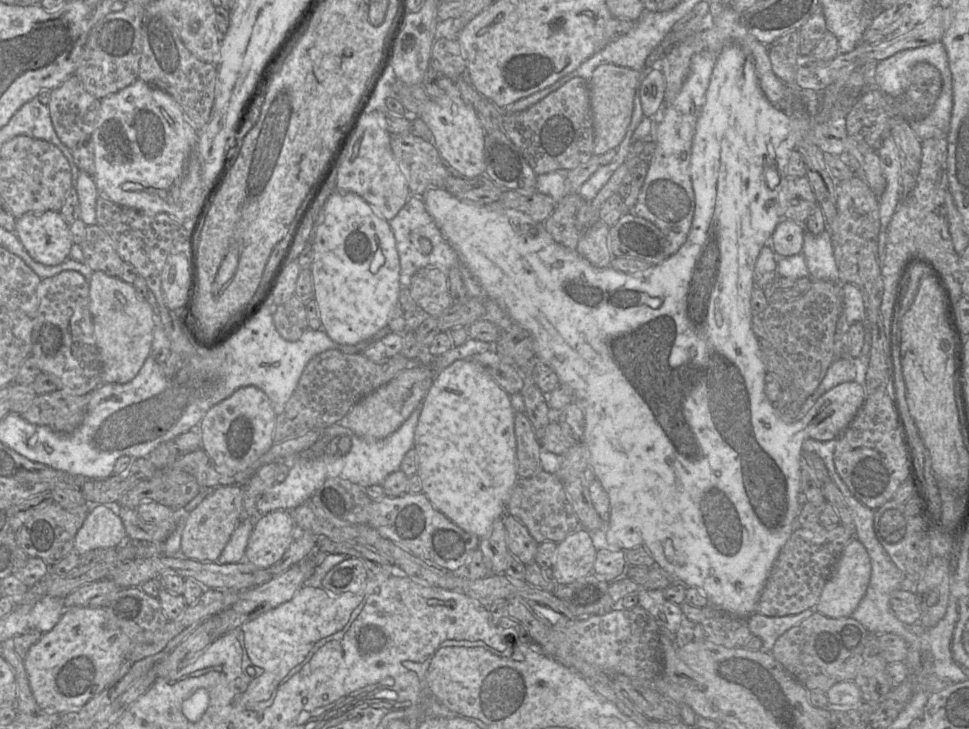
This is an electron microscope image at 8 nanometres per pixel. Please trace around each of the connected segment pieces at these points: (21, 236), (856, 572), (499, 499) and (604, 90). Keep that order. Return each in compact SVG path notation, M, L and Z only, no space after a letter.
M59 211L27 212L16 220L14 233L28 254L42 265L56 266L70 258L72 235Z
M853 537L844 547L842 554L826 582L816 610L830 618L850 617L864 597L871 578L871 561L864 545Z
M457 360L444 370L438 372L421 404L421 414L415 430L414 448L418 456L418 472L422 489L432 505L462 530L483 537L493 522L501 518L506 511L509 494L518 476L516 473L516 438L514 434L514 411L510 405L509 395L501 389L491 377L472 360Z
M602 64L594 70L589 80L589 100L594 124L593 154L603 155L616 149L622 142L631 121L635 94L642 78L643 72L614 64Z

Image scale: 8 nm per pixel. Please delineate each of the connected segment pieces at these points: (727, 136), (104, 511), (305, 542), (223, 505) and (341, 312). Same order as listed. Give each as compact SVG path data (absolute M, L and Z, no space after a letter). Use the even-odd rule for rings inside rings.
M730 45L722 49L717 57L715 63L710 83L706 92L705 103L701 109L699 117L697 119L695 134L693 137L692 148L691 148L691 158L690 158L690 175L692 189L694 192L695 209L692 219L691 229L687 236L685 243L680 247L680 249L667 259L665 259L660 264L652 266L647 272L637 273L637 274L626 274L620 271L616 271L612 267L608 266L605 268L594 267L588 260L581 257L576 249L572 250L566 248L560 244L557 244L552 236L546 231L543 222L535 222L530 216L519 212L514 209L503 208L499 203L492 203L488 205L477 205L465 203L452 194L450 194L444 188L429 188L424 193L424 203L429 214L434 219L435 223L441 230L444 237L453 247L453 249L458 254L459 260L463 265L465 265L478 283L482 286L484 291L488 294L490 298L498 302L503 306L512 318L526 326L533 334L535 339L535 353L538 357L547 362L554 370L557 372L560 383L564 383L570 386L576 397L576 402L581 406L586 420L586 430L584 435L584 443L589 451L590 465L594 468L597 480L601 482L605 491L607 492L610 499L610 519L607 523L607 533L606 533L606 543L608 548L620 548L624 551L635 547L644 547L655 561L655 565L658 565L661 569L675 577L681 583L687 587L695 587L700 590L708 599L709 605L716 607L731 616L742 619L749 619L754 613L756 613L756 606L759 596L765 586L767 578L770 574L772 566L777 559L779 552L781 551L784 544L790 538L796 527L798 526L798 516L800 514L803 499L801 491L801 481L800 481L800 459L803 452L803 442L807 439L814 439L819 441L829 441L837 439L842 432L848 427L854 416L863 406L866 399L865 387L857 381L841 383L818 398L816 403L810 408L807 414L796 422L783 422L773 411L771 403L764 390L764 378L765 378L765 367L762 362L762 349L759 346L755 336L751 330L751 307L750 299L752 291L755 287L754 284L754 267L756 260L762 247L766 242L770 241L771 236L776 229L778 223L784 219L784 212L786 210L786 199L785 199L785 183L787 181L787 164L789 161L789 156L792 150L795 149L795 145L799 141L799 131L796 130L796 122L799 120L794 119L792 116L785 113L778 106L772 104L762 92L754 63L752 59L747 55L747 53L741 49L739 46ZM766 163L774 163L777 173L780 176L779 184L771 189L767 186L764 177L764 169Z
M92 505L75 536L74 550L81 556L94 549L120 547L126 540L126 531L115 507Z
M294 526L292 541L283 557L268 568L272 576L278 576L295 564L310 557L317 548L317 536L300 526Z
M242 486L215 487L195 509L185 516L181 536L181 554L200 562L216 562L236 526L242 520L242 509Z
M334 191L319 214L312 246L314 299L322 330L338 344L356 345L371 339L388 325L391 312L399 303L400 260L389 221L382 218L361 196L353 192Z

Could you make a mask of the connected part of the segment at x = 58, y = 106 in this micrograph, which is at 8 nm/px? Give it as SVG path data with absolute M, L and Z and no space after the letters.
M74 74L51 90L48 103L51 121L66 147L72 149L79 140L92 134L100 104Z

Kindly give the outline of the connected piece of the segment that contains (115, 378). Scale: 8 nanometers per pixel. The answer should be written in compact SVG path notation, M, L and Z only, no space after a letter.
M93 271L89 281L89 309L94 325L96 346L101 356L103 383L126 384L139 373L151 354L153 310L147 301L140 301L133 284L102 271Z

